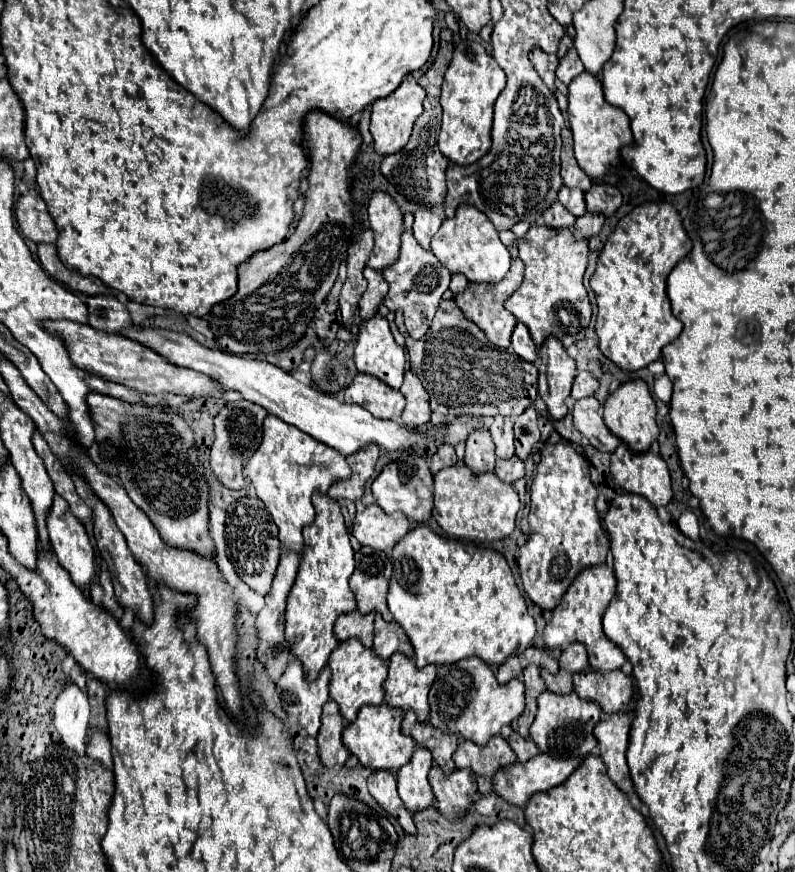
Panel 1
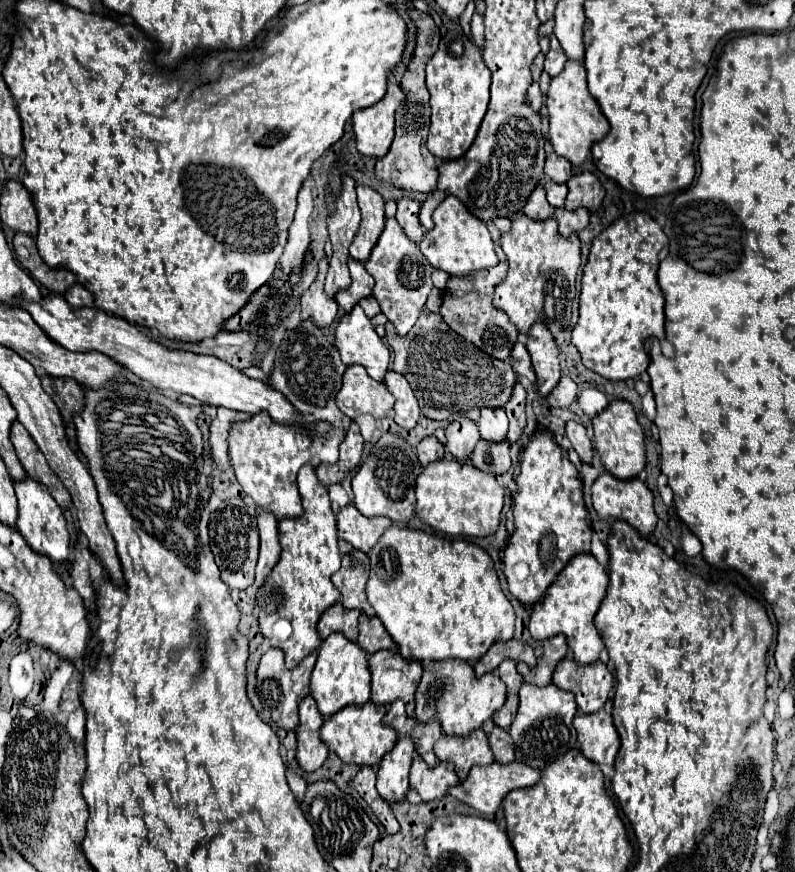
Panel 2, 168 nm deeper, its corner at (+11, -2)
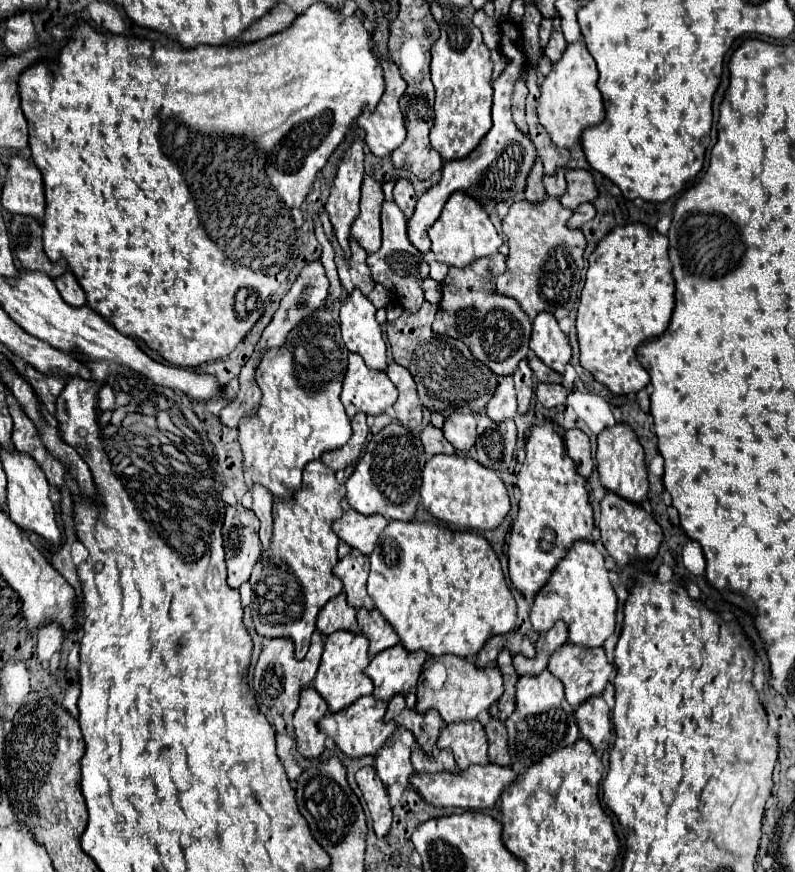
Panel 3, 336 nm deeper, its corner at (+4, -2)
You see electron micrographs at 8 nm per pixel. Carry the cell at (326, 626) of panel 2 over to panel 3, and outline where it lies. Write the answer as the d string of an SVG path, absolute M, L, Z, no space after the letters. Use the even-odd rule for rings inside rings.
M339 593L337 597L333 597L331 601L325 603L325 607L317 615L317 629L325 637L335 633L335 631L341 631L341 629L359 633L359 625L357 625L357 619L355 619L355 609L347 605L345 593Z

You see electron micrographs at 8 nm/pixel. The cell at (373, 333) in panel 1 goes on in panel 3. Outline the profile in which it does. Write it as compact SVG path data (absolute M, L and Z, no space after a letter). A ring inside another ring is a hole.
M353 289L341 301L339 325L343 343L349 351L359 353L367 367L375 371L387 369L387 347L383 341L381 327L375 319L373 303L359 291Z

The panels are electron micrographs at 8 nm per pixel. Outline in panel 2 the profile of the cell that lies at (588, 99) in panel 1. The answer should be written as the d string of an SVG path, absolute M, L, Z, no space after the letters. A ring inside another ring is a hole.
M568 61L564 71L552 79L550 91L546 95L546 107L550 121L550 141L556 153L568 159L574 167L584 165L592 155L592 145L608 135L610 123L586 89L586 69L582 63Z

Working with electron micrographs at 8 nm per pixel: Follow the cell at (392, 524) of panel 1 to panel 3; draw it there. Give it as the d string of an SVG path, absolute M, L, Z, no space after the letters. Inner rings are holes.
M349 509L333 523L331 529L349 547L359 549L363 555L371 555L371 549L385 525L387 519L383 515L361 515L355 509Z

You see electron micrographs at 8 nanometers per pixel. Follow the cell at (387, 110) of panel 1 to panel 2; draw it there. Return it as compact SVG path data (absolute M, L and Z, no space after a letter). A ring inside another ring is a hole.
M392 75L388 79L388 91L384 99L368 109L358 109L352 115L356 147L362 155L384 157L394 139L394 115L398 105L404 101L404 93Z

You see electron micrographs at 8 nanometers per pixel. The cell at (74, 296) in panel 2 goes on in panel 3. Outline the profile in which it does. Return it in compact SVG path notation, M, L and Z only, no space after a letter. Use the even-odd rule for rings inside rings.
M71 271L63 273L61 277L57 277L55 285L57 285L57 291L61 293L63 301L67 301L69 305L73 305L73 307L85 305L85 293L79 287L79 283L77 283L77 279L75 279L75 275Z

